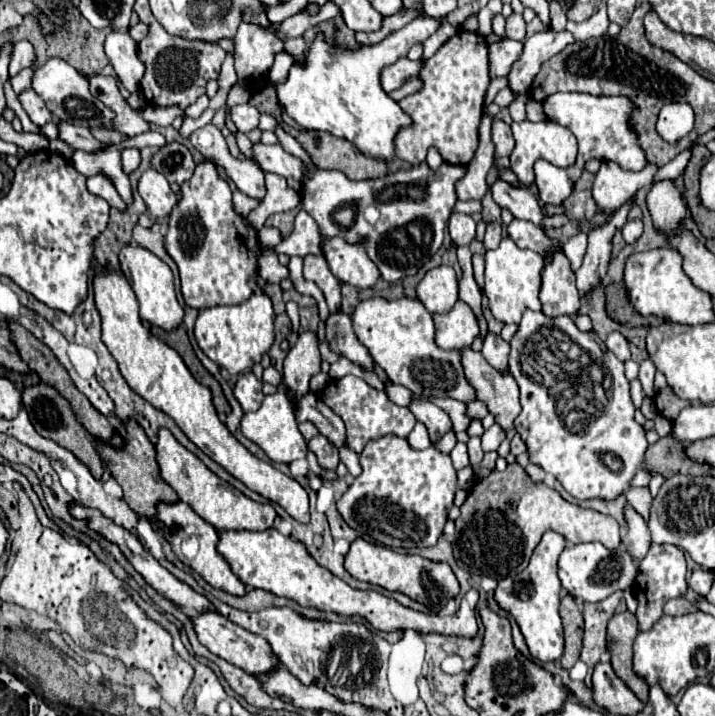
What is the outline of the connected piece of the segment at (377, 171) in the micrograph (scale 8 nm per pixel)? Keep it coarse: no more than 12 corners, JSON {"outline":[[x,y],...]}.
{"outline":[[281,127],[301,143],[319,169],[353,181],[387,175],[383,161],[361,155],[325,131]]}

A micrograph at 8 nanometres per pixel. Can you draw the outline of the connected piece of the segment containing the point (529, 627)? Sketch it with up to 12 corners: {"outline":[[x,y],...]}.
{"outline":[[547,531],[525,571],[499,581],[495,599],[521,627],[531,657],[563,655],[557,559]]}

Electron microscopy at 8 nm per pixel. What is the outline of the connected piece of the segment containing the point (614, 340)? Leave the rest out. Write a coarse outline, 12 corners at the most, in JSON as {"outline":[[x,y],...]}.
{"outline":[[619,331],[607,337],[605,345],[621,361],[631,357],[629,345]]}

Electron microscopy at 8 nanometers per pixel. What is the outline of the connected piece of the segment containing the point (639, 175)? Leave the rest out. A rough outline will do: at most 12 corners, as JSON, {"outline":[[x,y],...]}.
{"outline":[[603,161],[593,199],[599,213],[613,215],[659,167],[627,171]]}

